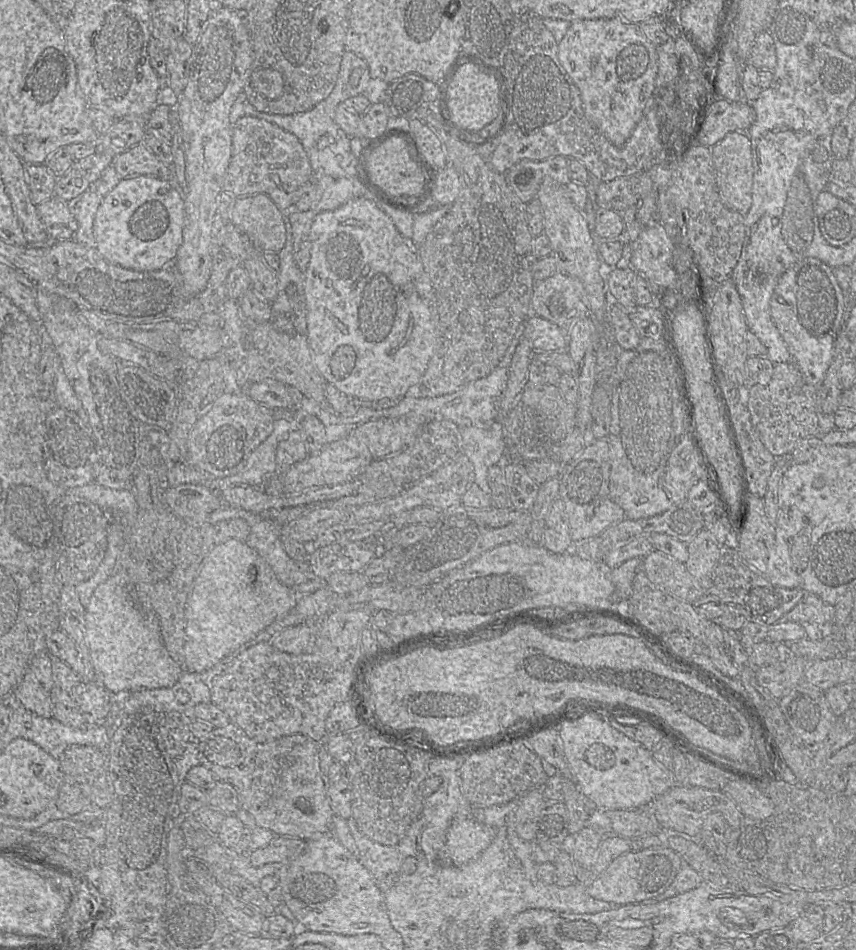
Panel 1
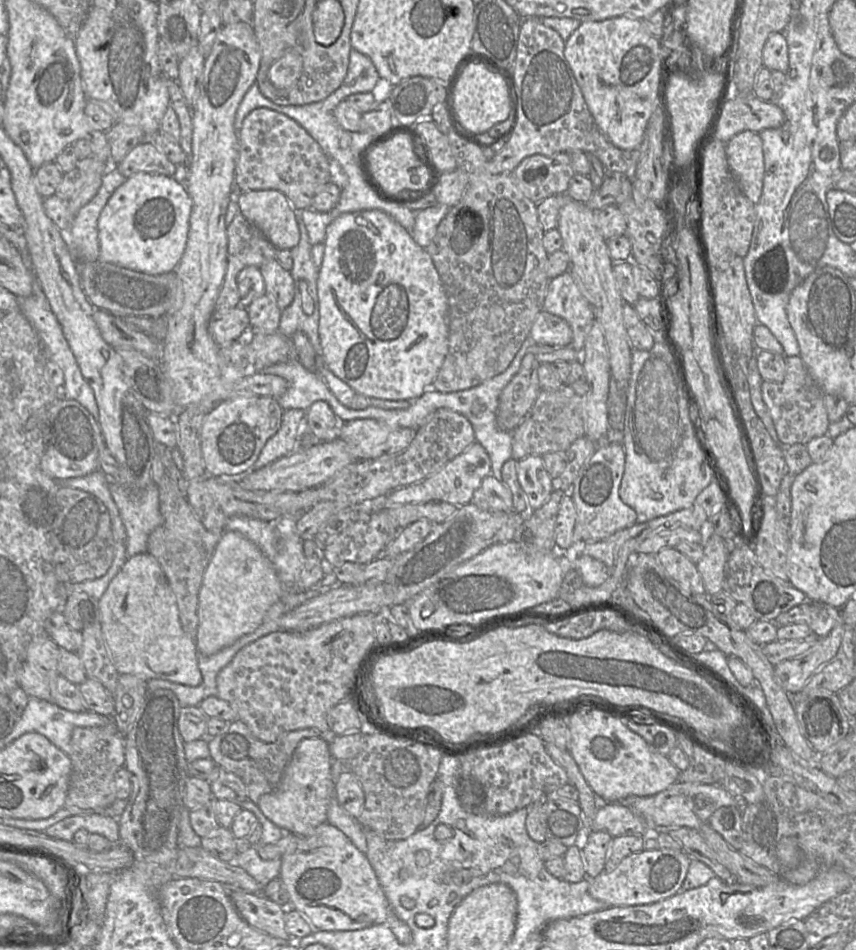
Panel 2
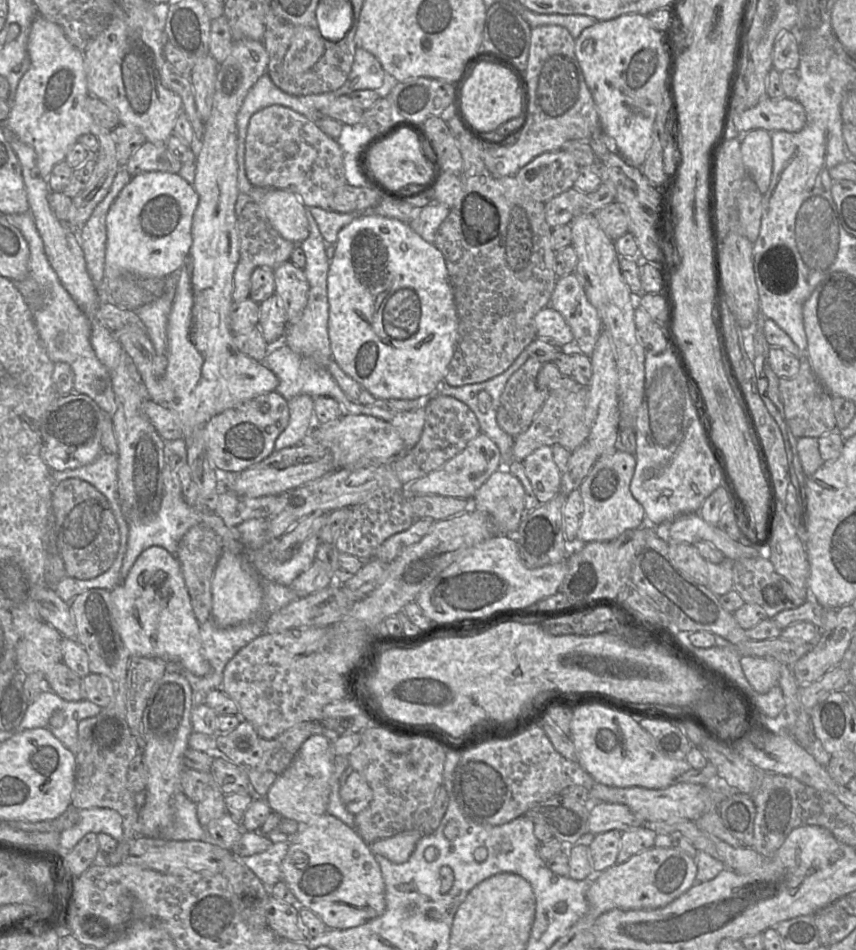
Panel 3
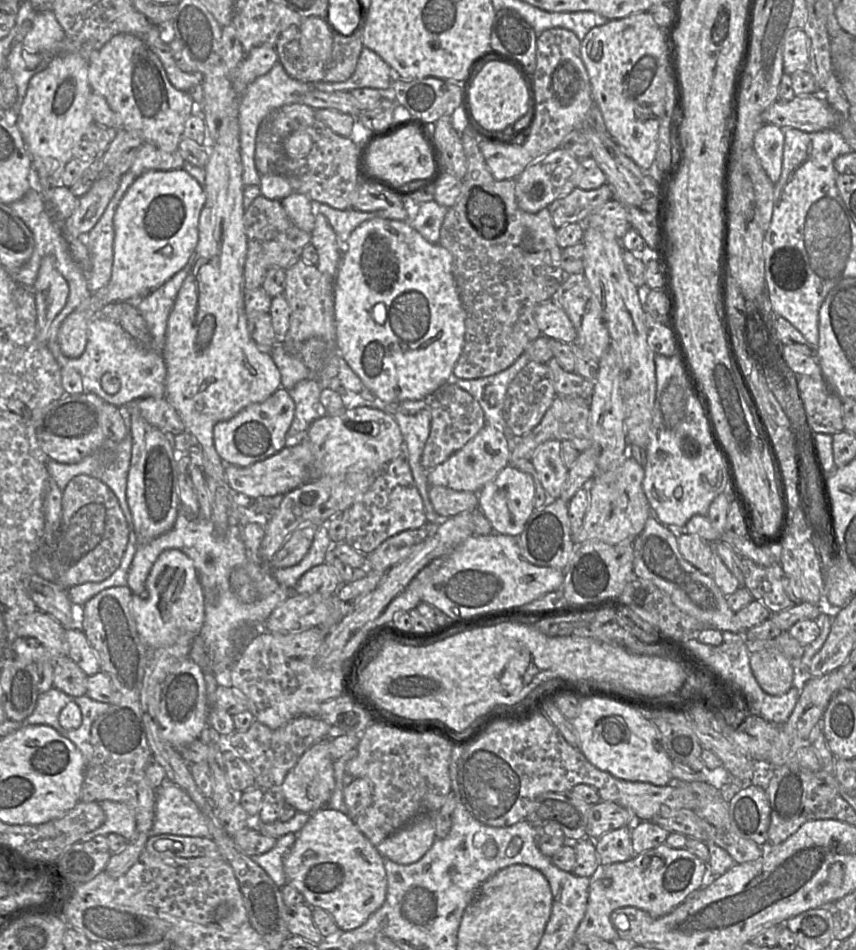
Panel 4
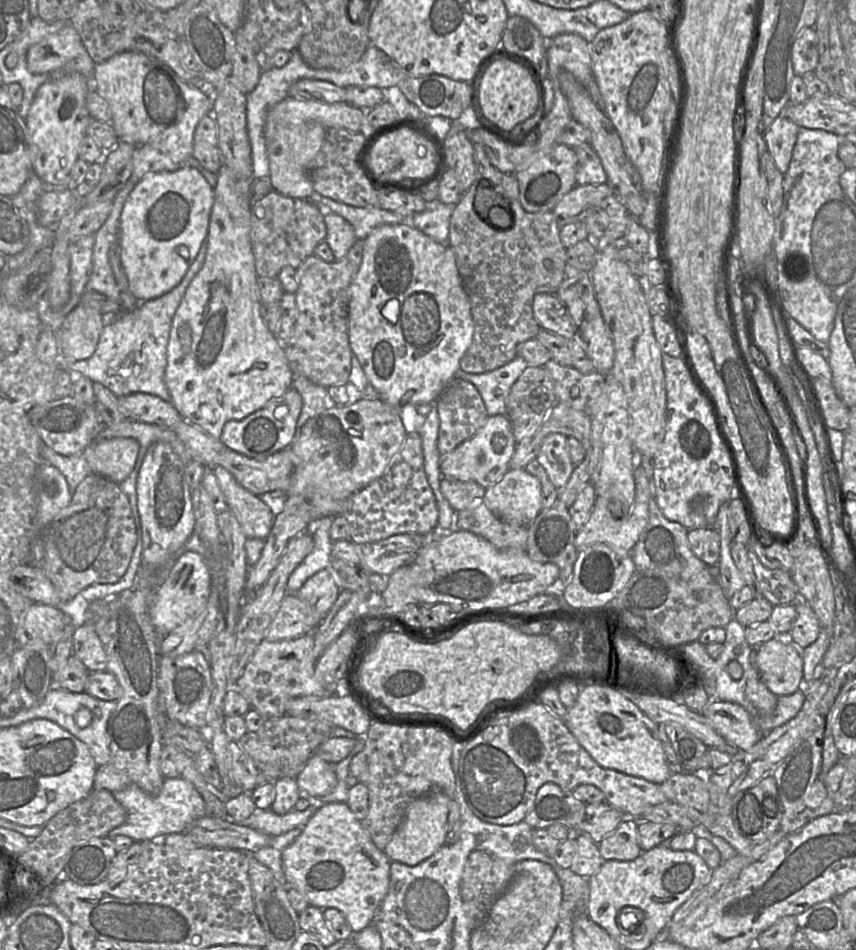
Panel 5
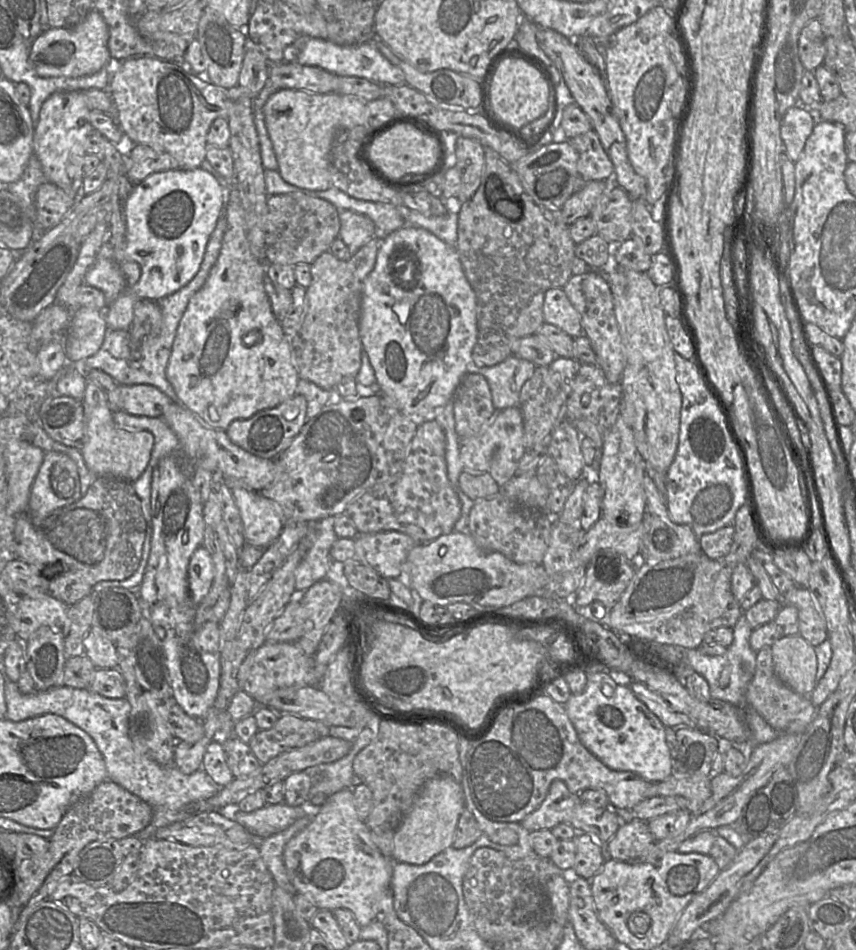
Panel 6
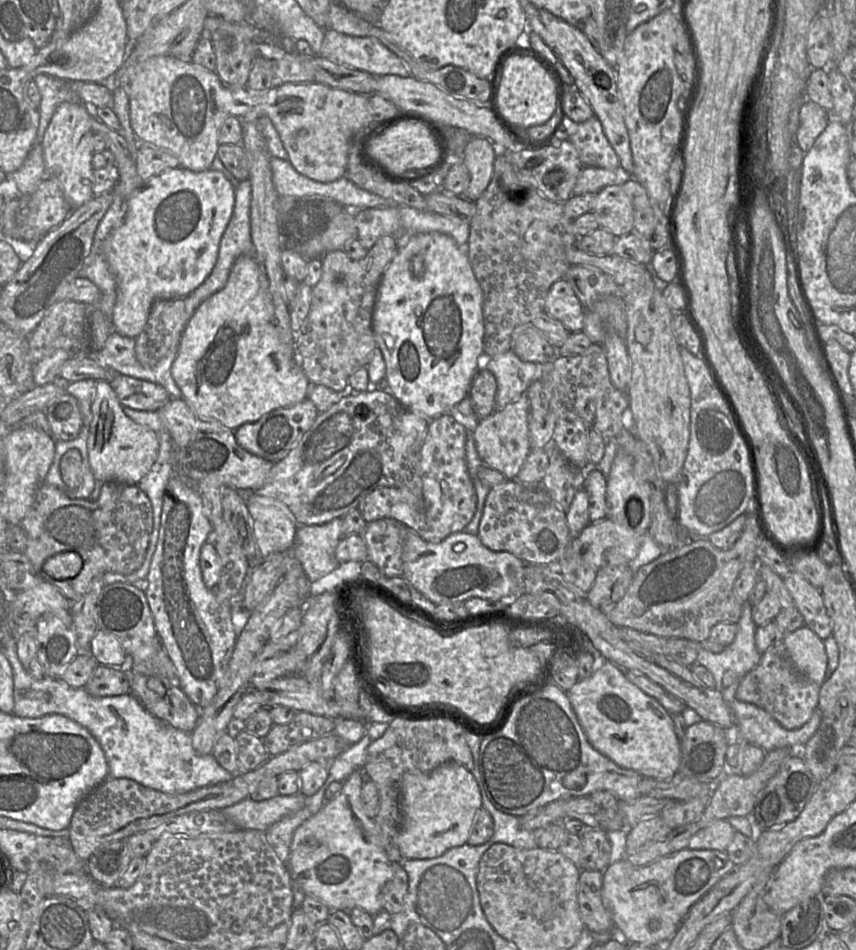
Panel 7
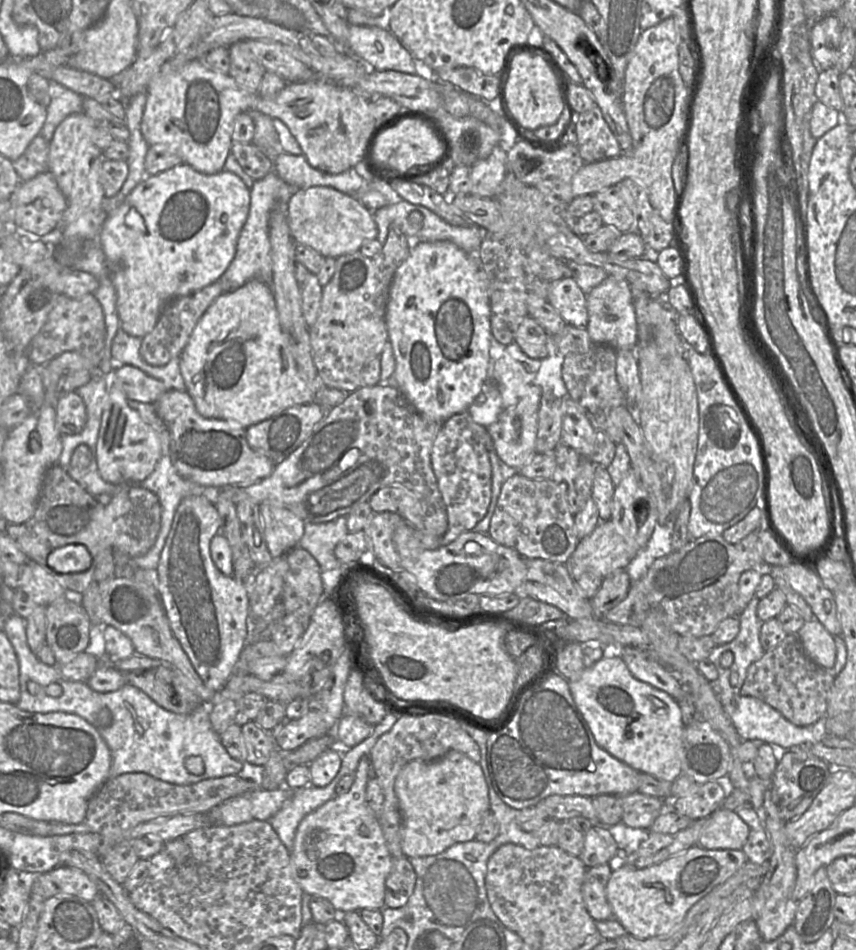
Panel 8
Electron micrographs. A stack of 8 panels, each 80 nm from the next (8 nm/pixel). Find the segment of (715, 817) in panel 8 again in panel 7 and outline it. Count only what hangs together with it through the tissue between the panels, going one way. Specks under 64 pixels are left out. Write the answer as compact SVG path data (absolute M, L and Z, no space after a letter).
M718 820L696 833L687 849L726 851L735 834L736 830L728 820Z

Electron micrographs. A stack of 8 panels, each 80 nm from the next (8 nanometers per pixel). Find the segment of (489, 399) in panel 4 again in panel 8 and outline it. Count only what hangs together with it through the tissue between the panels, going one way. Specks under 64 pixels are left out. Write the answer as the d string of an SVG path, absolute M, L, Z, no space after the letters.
M515 342L507 345L502 355L493 361L493 377L501 394L504 409L516 405L528 392L541 363L542 360L528 357Z

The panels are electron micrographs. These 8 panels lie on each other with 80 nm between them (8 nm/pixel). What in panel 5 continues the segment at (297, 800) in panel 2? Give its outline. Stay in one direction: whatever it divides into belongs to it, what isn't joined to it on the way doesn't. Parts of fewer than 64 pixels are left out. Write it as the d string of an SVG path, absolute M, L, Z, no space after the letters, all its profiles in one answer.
M313 753L296 776L301 798L320 798L329 794L337 784L335 764Z

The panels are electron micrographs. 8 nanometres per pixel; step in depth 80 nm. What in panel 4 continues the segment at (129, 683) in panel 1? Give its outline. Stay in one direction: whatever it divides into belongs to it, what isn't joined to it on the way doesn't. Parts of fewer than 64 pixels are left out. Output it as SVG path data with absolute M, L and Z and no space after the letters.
M179 550L163 551L152 566L145 587L145 592L132 596L130 606L137 631L148 647L187 642L200 634L205 596L198 571L189 556Z

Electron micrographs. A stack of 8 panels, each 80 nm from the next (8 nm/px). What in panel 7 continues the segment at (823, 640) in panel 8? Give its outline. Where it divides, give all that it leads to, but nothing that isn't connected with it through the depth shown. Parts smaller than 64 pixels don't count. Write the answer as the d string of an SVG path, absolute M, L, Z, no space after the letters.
M803 625L782 639L794 668L809 681L821 685L828 664L824 642Z

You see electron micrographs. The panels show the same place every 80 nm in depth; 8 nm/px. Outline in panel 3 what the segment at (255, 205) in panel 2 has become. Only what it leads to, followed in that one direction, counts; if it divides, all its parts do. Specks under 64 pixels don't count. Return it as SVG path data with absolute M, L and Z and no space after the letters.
M252 188L248 195L262 208L271 226L284 239L299 245L308 237L308 208L294 193Z

